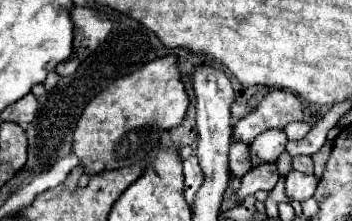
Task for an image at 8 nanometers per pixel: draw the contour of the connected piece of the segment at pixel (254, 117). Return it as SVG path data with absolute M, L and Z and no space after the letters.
M271 91L263 97L259 107L243 117L235 129L233 137L241 143L251 143L259 133L279 127L283 129L291 121L301 121L303 119L303 107L301 101L287 93L287 91Z

